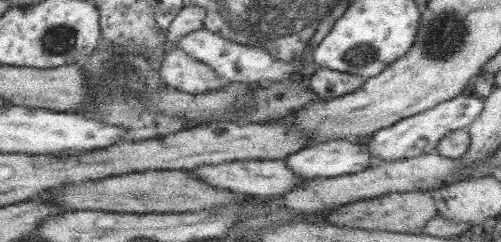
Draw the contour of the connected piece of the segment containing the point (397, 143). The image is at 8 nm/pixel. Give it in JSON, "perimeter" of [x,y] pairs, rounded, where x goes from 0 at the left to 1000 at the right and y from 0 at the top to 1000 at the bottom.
{"perimeter":[[[918,388],[904,409],[872,430],[868,446],[826,471],[826,479],[814,479],[776,525],[754,533],[731,595],[741,628],[737,686],[749,690],[760,669],[820,657],[864,628],[890,554],[914,533],[928,537],[936,512],[942,512],[958,479],[962,450],[964,417],[960,401]]]}

